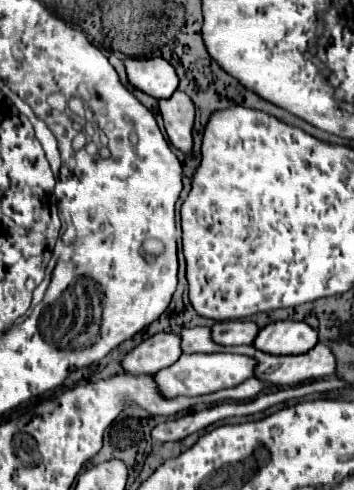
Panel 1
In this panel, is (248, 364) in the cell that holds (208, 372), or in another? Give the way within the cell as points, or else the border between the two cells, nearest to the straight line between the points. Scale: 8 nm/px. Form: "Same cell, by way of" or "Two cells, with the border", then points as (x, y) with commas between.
Same cell, by way of (228, 368)

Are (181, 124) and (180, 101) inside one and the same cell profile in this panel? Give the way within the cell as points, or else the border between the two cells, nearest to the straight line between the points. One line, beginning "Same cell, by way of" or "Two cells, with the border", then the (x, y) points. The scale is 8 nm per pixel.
Same cell, by way of (184, 113)

